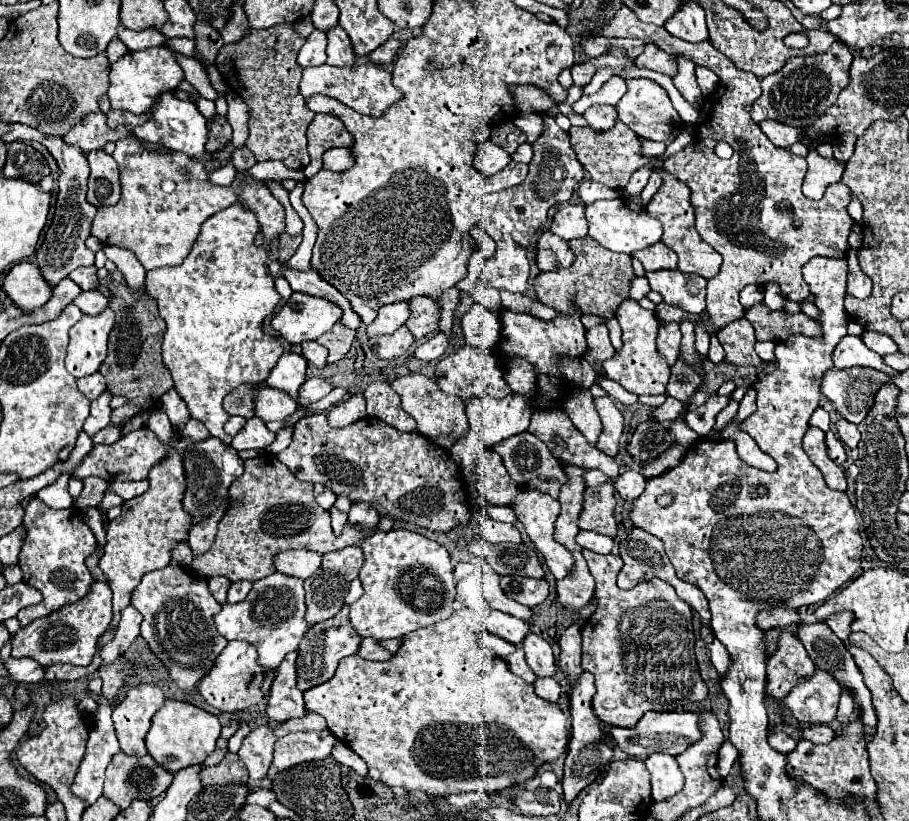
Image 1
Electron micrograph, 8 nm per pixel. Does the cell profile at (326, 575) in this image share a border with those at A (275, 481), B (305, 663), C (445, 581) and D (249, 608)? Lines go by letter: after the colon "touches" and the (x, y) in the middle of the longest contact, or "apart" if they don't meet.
A: touches (341, 549)
B: touches (328, 618)
C: touches (362, 562)
D: touches (305, 604)

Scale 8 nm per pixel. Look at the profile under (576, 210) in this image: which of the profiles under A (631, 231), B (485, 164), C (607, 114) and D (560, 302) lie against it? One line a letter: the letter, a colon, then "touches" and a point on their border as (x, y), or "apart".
A: touches (586, 219)
B: apart
C: apart
D: touches (577, 238)

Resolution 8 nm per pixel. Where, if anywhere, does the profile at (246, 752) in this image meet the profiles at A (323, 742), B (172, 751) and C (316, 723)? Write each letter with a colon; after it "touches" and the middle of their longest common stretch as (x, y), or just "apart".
A: touches (273, 751)
B: apart
C: touches (273, 733)

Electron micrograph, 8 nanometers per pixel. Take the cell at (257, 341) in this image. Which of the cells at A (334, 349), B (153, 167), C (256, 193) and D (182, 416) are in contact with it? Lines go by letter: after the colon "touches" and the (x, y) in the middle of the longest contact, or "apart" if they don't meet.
A: apart
B: touches (194, 240)
C: touches (252, 211)
D: touches (183, 400)

